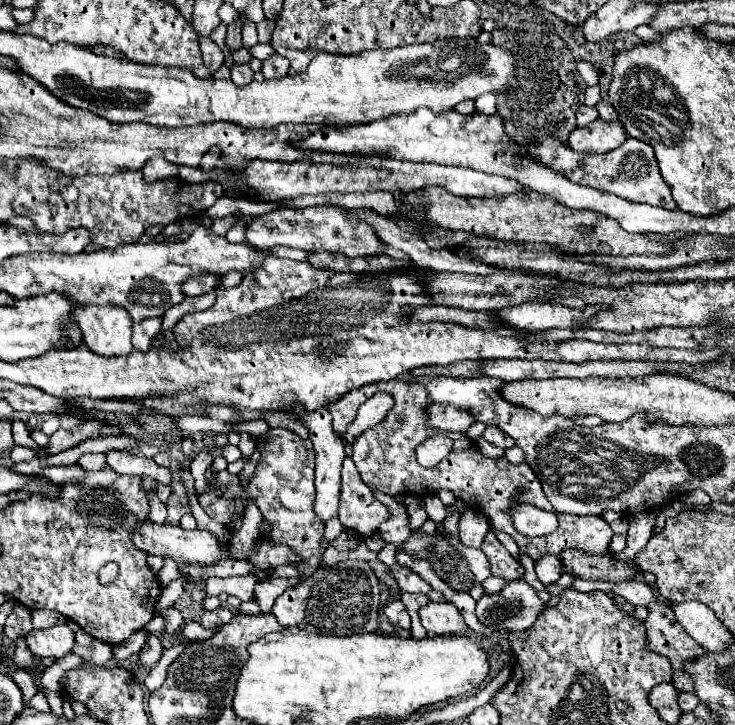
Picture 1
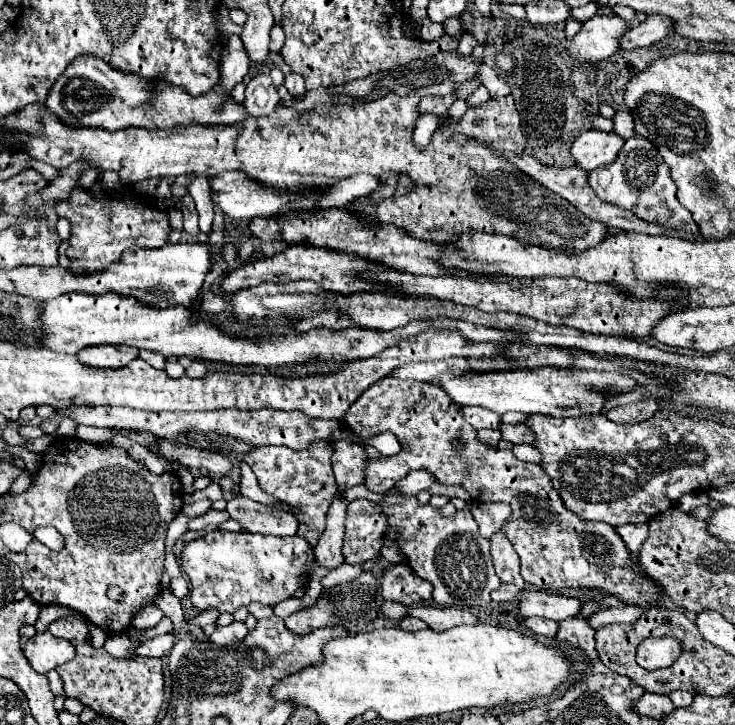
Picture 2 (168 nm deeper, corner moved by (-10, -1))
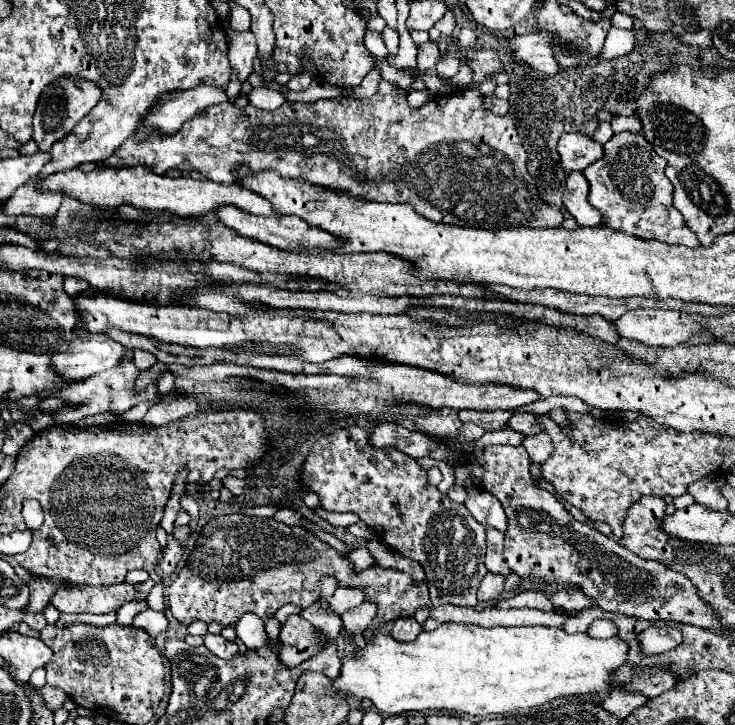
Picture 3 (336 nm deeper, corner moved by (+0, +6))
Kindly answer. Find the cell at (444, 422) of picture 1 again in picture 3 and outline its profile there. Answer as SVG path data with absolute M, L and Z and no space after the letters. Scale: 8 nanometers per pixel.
M459 410L459 418L463 422L473 422L485 430L499 430L507 426L507 420L511 418L513 412L503 412L503 410L495 410L495 412L479 412L479 410Z

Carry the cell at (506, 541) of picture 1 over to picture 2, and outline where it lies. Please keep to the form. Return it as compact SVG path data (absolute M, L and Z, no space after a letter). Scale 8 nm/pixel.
M529 587L521 593L521 603L519 603L519 615L521 617L547 617L553 621L563 621L567 617L573 617L581 611L581 601L573 597L563 597L563 595L551 595L543 593L537 587Z

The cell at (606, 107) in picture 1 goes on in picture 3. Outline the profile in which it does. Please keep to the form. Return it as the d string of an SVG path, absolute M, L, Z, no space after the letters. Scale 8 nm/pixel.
M613 116L611 126L613 126L613 132L623 132L623 130L641 132L641 122L637 120L637 116Z

